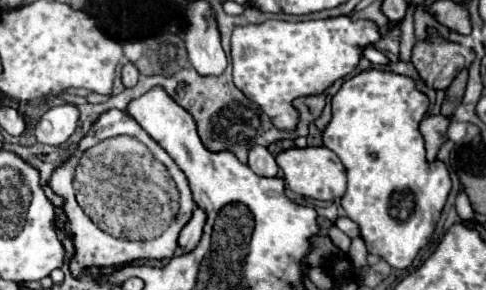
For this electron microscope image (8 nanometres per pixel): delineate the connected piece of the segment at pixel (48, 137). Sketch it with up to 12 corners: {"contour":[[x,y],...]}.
{"contour":[[71,103],[43,113],[35,137],[43,145],[63,145],[77,127]]}

